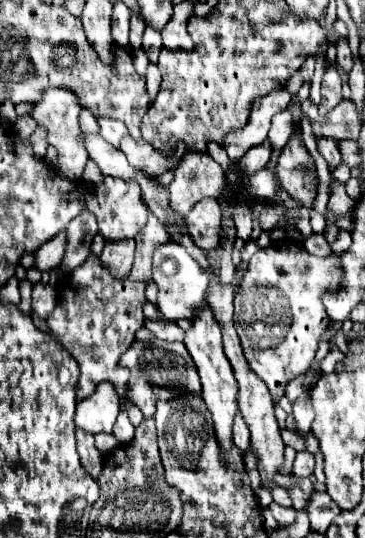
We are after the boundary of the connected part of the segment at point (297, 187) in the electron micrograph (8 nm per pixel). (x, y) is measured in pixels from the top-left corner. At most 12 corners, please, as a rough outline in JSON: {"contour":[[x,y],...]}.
{"contour":[[293,134],[277,178],[305,208],[315,202],[315,162]]}

